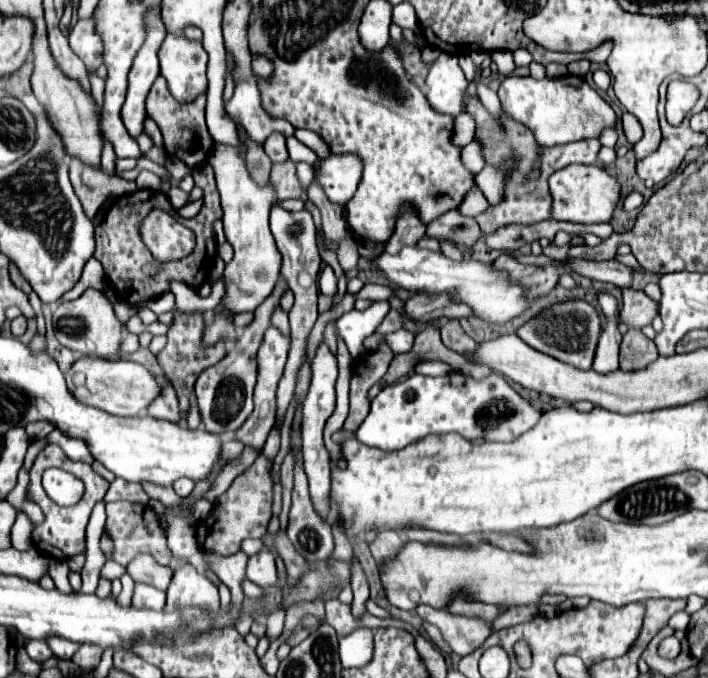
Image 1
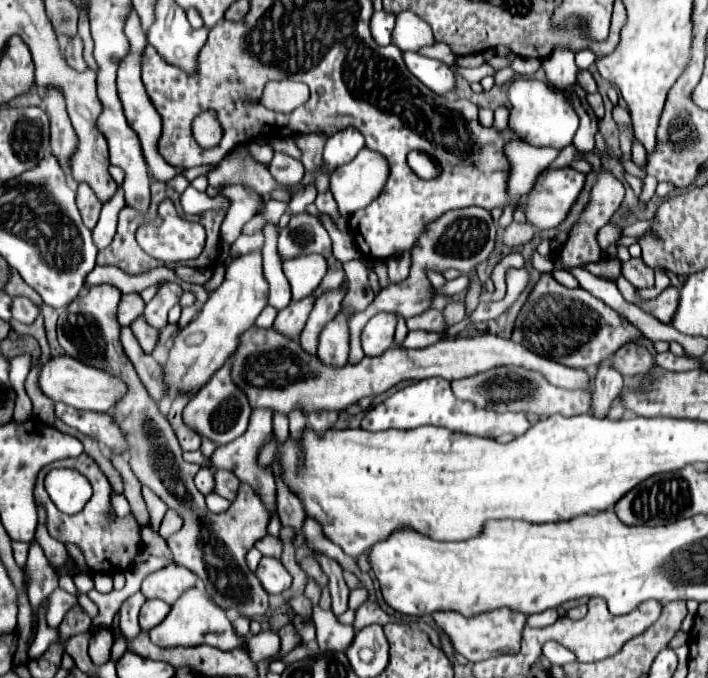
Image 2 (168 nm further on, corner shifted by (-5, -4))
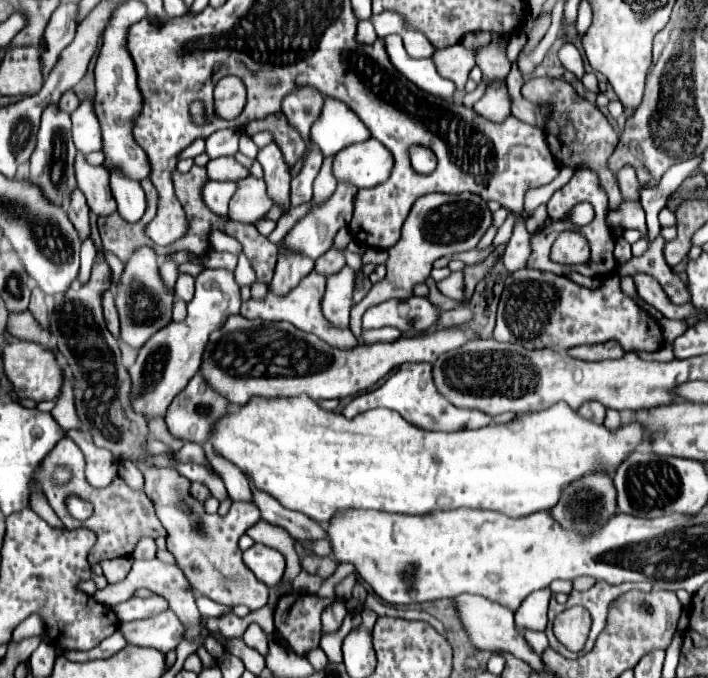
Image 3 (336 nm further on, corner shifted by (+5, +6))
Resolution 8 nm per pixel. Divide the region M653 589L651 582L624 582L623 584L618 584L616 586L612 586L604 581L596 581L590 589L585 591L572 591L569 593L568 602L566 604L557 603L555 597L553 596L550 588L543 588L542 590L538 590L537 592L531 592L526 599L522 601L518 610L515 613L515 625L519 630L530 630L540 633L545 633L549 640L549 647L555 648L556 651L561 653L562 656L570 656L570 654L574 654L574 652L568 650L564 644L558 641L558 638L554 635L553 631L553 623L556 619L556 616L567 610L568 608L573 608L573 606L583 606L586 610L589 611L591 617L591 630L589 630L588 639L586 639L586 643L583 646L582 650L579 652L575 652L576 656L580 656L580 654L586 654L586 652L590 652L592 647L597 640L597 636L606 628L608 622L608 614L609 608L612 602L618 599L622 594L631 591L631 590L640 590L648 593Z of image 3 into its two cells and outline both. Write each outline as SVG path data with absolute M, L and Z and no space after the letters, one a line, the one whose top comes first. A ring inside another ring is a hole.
M596 581L590 589L585 591L572 591L569 593L568 602L566 604L557 603L555 597L551 597L547 615L549 623L546 627L545 634L549 640L549 647L555 648L562 656L570 656L574 652L568 650L564 644L558 641L554 635L553 623L556 616L573 606L583 606L589 611L591 617L591 630L589 630L588 639L582 650L575 652L576 656L590 652L597 640L597 636L606 628L608 622L609 608L612 602L618 599L622 594L631 590L640 590L648 593L653 589L651 582L624 582L612 586L604 581Z
M550 588L531 592L516 610L515 625L517 629L545 633L549 623L547 610L551 597L553 594Z

